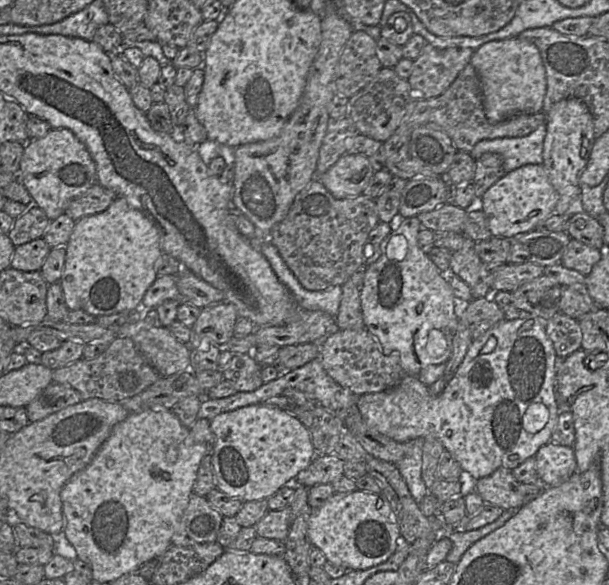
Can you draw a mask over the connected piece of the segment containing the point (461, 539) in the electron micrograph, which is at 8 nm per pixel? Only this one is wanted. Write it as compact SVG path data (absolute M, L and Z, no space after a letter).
M505 509L498 519L481 528L470 531L453 531L446 534L452 541L452 548L446 557L446 561L457 564L471 545L502 526L518 509Z

